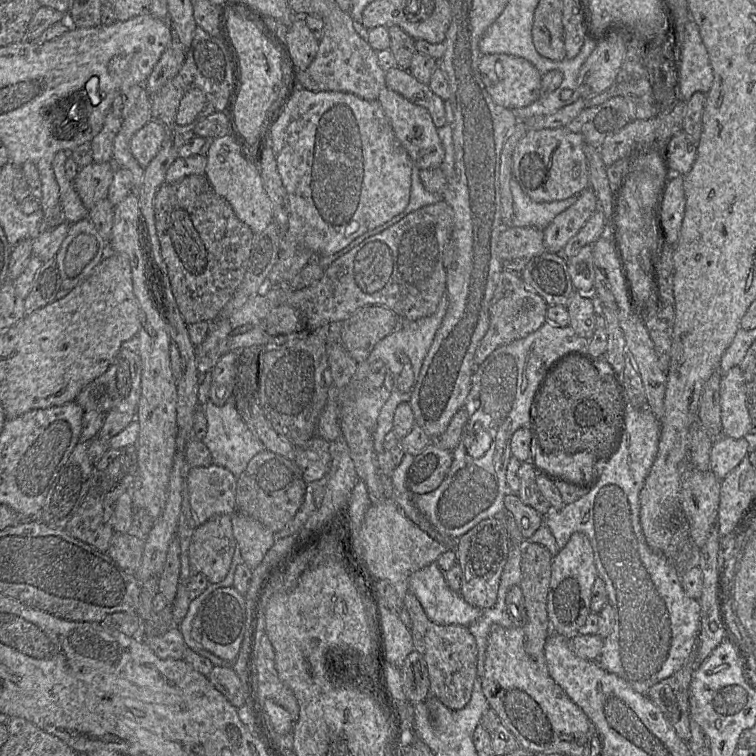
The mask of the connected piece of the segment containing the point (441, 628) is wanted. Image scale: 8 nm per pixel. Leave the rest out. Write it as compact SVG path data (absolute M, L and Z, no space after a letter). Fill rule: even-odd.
M407 592L403 605L412 621L412 641L414 650L424 658L430 680L430 694L435 695L451 710L464 708L471 699L477 678L477 644L468 628L460 624L439 625L430 621L420 602L411 592Z

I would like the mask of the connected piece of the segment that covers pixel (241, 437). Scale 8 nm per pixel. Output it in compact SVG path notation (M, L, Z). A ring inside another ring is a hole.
M233 396L222 406L217 406L210 400L200 406L207 419L207 432L202 441L211 453L212 463L227 468L238 478L252 457L266 449L263 442L242 420Z

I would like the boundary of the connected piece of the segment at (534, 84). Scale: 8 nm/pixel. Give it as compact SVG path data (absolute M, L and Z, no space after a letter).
M484 54L479 61L482 81L494 102L507 109L524 108L541 96L543 75L528 60L508 54Z

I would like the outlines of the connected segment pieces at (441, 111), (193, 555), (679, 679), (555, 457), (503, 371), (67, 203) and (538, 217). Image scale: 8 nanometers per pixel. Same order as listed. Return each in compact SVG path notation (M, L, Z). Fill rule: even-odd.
M398 66L390 69L386 72L385 83L386 87L410 102L426 108L437 129L447 124L444 100L434 94L428 84L418 81L409 70Z
M230 514L215 515L198 525L189 548L192 574L202 573L209 583L221 582L230 569L235 546Z
M694 652L678 672L651 686L646 695L687 743L691 738L689 687L696 668Z
M534 433L531 439L531 455L543 473L577 486L583 487L590 484L597 473L594 472L595 459L592 454L545 453Z
M546 321L538 330L526 337L515 340L497 348L485 361L478 366L472 376L472 384L463 408L468 413L468 420L464 426L461 440L453 450L452 464L440 486L434 491L421 495L413 495L406 485L408 469L414 461L414 456L404 454L401 464L392 473L393 499L401 507L404 514L432 539L455 550L458 538L482 520L494 517L505 511L504 497L509 492L506 480L507 466L512 456L511 440L513 434L522 427L531 428L533 418L530 408L534 398L546 378L551 366L566 352L572 350L586 351L589 339L576 335L570 326L556 327ZM476 423L480 423L491 437L491 445L481 458L472 458L467 454L466 445L471 442L471 433Z
M57 152L54 156L52 167L59 186L59 199L64 218L69 224L74 224L87 218L89 210L84 206L77 194L73 181L69 180L66 175L65 163L68 157L68 152Z
M514 177L510 180L510 190L513 198L511 225L534 227L540 230L546 228L558 214L572 206L579 197L579 194L575 194L565 200L534 202L523 192Z

